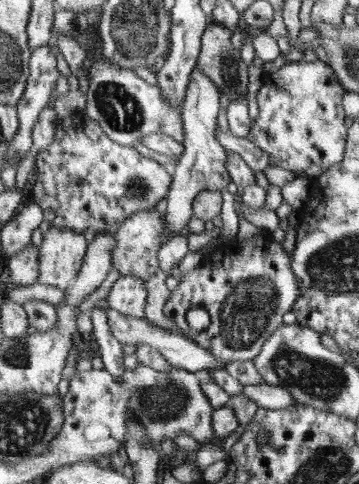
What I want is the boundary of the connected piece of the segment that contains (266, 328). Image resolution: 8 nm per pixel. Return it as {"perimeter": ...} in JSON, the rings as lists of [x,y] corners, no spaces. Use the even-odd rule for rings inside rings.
{"perimeter":[[[263,230],[248,241],[234,242],[232,246],[230,241],[222,243],[211,253],[209,263],[184,274],[166,301],[163,313],[174,319],[185,336],[212,351],[222,365],[227,365],[258,356],[270,336],[284,324],[284,315],[293,311],[300,292],[291,254],[272,237],[272,231]],[[194,308],[210,312],[212,325],[208,329],[188,329],[187,313]]]}

